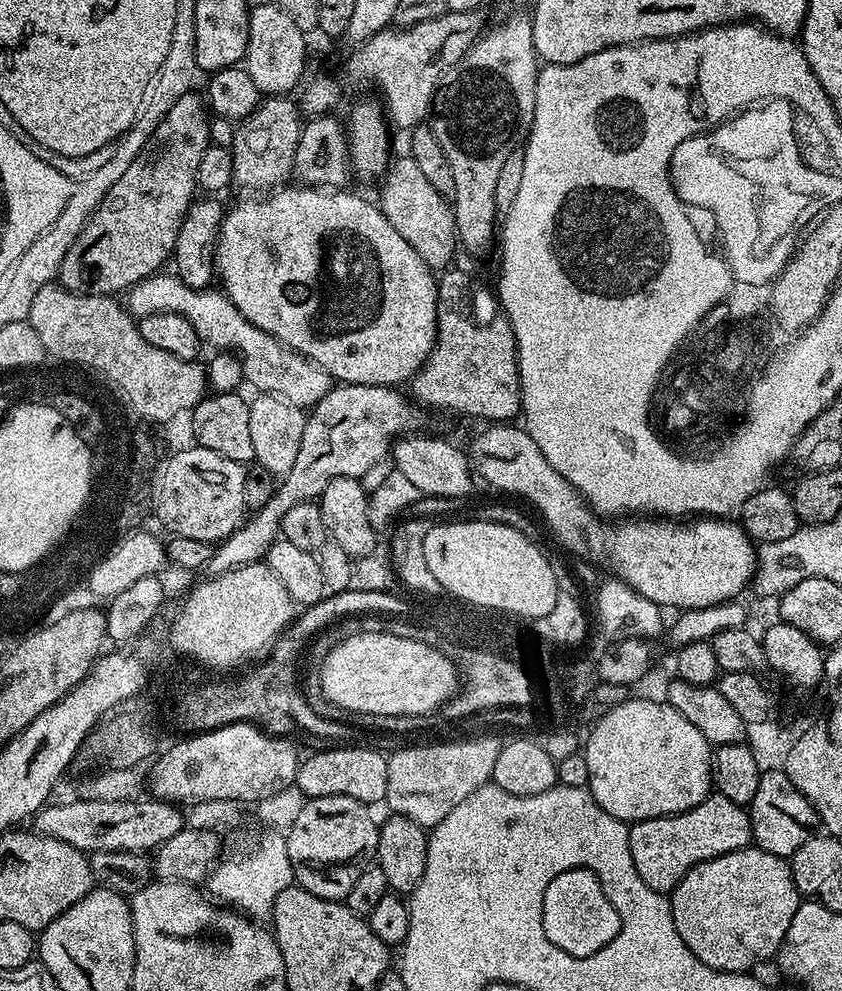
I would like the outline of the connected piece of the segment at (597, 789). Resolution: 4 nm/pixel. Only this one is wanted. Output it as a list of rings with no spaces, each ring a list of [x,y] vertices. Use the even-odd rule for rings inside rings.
[[[631,698],[614,705],[599,720],[595,721],[592,733],[583,745],[586,766],[590,766],[588,791],[606,814],[625,822],[649,820],[659,816],[677,816],[680,812],[698,806],[714,788],[712,771],[713,745],[688,719],[682,718],[666,702]]]

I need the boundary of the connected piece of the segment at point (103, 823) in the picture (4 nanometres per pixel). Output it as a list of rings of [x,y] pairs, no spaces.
[[[139,798],[135,800],[124,800],[116,802],[98,802],[76,799],[66,804],[51,803],[45,805],[32,818],[33,831],[43,836],[56,837],[68,845],[86,853],[101,852],[139,852],[145,853],[164,844],[174,834],[178,834],[186,826],[186,816],[181,807],[155,798]]]

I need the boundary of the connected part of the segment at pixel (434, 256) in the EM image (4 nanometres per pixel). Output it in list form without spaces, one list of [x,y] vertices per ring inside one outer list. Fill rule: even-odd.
[[[404,154],[397,160],[395,157],[388,165],[388,171],[384,173],[382,183],[384,185],[380,188],[378,207],[390,222],[390,226],[394,226],[394,230],[398,230],[398,234],[402,234],[402,238],[406,238],[406,242],[410,242],[410,246],[414,246],[414,250],[418,250],[418,258],[422,258],[422,262],[426,262],[429,268],[440,270],[451,265],[448,263],[451,262],[456,248],[458,249],[456,219],[452,213],[452,206],[445,197],[438,194],[438,190],[434,190],[434,186],[430,186],[430,182],[426,182],[422,170],[418,170],[418,162],[414,162],[411,154]]]

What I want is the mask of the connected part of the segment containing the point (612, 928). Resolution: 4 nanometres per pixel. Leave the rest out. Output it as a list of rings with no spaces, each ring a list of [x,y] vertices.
[[[571,868],[558,874],[542,900],[542,930],[554,946],[572,957],[589,957],[620,933],[621,918],[606,898],[595,872],[589,868]]]

